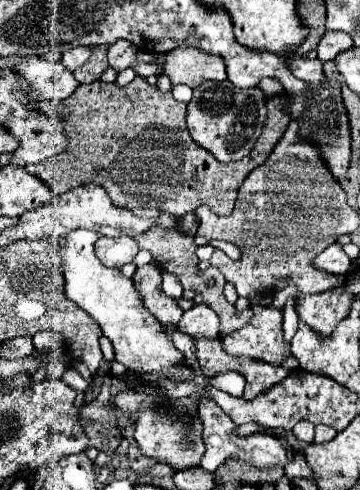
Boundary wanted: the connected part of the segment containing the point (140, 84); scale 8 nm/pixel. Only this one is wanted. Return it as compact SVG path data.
M135 76L135 80L123 88L105 82L81 84L75 96L67 100L39 102L43 112L57 110L57 114L65 118L69 146L59 156L27 166L27 172L49 184L55 194L65 194L77 188L77 184L95 182L119 208L157 208L185 216L195 212L201 204L207 204L215 214L229 216L245 176L267 160L291 120L289 114L283 112L283 106L285 100L281 96L269 98L265 132L259 136L251 156L221 164L189 136L185 124L187 106L177 102L171 92L161 94L141 76Z

